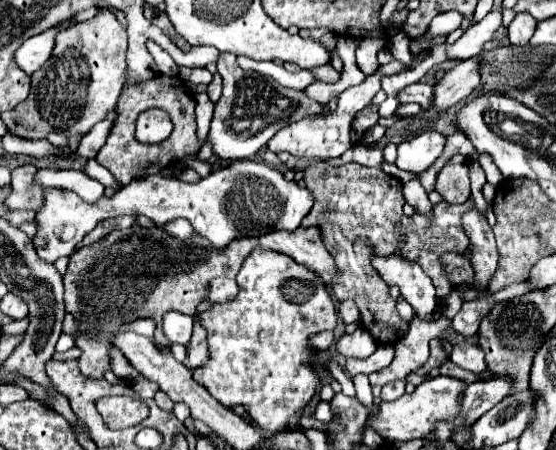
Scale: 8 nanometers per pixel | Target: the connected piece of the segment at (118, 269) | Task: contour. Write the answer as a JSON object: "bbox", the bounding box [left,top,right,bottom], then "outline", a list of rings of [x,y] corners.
{"bbox":[63,227,337,379],"outline":[[[131,227],[131,229],[121,229],[121,231],[113,231],[107,237],[103,237],[101,241],[77,249],[71,257],[69,257],[69,269],[63,275],[63,285],[65,285],[65,321],[63,321],[63,333],[69,333],[75,337],[75,347],[81,349],[81,357],[77,359],[79,369],[85,377],[93,377],[93,379],[101,379],[105,371],[111,371],[111,349],[113,349],[113,335],[117,333],[117,329],[129,321],[135,319],[153,319],[157,323],[155,329],[155,341],[159,341],[161,347],[169,349],[169,339],[165,337],[163,329],[161,329],[161,317],[173,309],[185,315],[195,315],[197,307],[207,299],[207,291],[209,291],[209,281],[215,277],[229,277],[235,279],[239,273],[239,267],[243,263],[243,259],[255,249],[271,249],[277,253],[285,253],[289,257],[293,257],[293,261],[297,261],[299,265],[305,265],[307,269],[311,269],[313,273],[317,273],[323,283],[327,287],[333,285],[335,277],[337,277],[337,267],[335,261],[331,257],[331,253],[325,249],[323,241],[321,241],[321,233],[317,227],[299,227],[297,231],[289,233],[289,231],[273,231],[261,237],[245,237],[245,239],[237,239],[233,241],[225,251],[217,251],[209,241],[205,241],[201,235],[195,235],[189,241],[177,241],[169,235],[165,235],[159,227],[155,229],[139,229],[139,227]]]}

